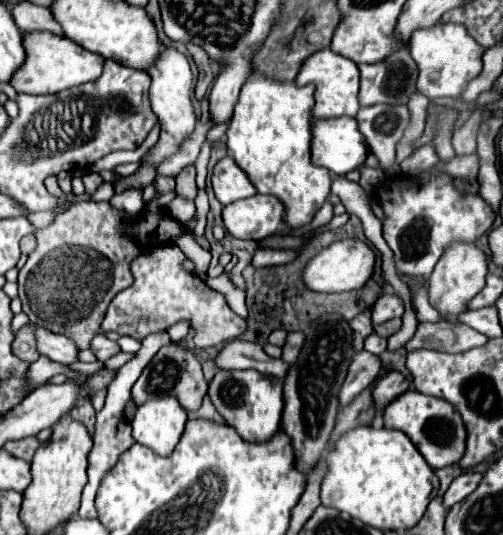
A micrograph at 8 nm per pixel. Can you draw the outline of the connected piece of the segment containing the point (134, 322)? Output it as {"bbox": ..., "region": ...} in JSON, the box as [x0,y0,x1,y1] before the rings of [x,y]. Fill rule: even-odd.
{"bbox":[101,243,247,349],"region":[[[161,243],[157,245],[151,255],[141,255],[131,261],[131,273],[133,273],[133,285],[123,289],[109,305],[105,319],[101,323],[101,329],[115,331],[119,335],[129,335],[135,339],[143,339],[143,335],[165,331],[171,325],[175,325],[181,319],[189,319],[191,327],[195,329],[193,343],[197,349],[207,349],[215,345],[227,345],[235,339],[239,339],[247,323],[243,317],[239,317],[227,303],[225,295],[209,289],[205,281],[199,277],[187,273],[181,269],[181,261],[185,255],[175,243]]]}

